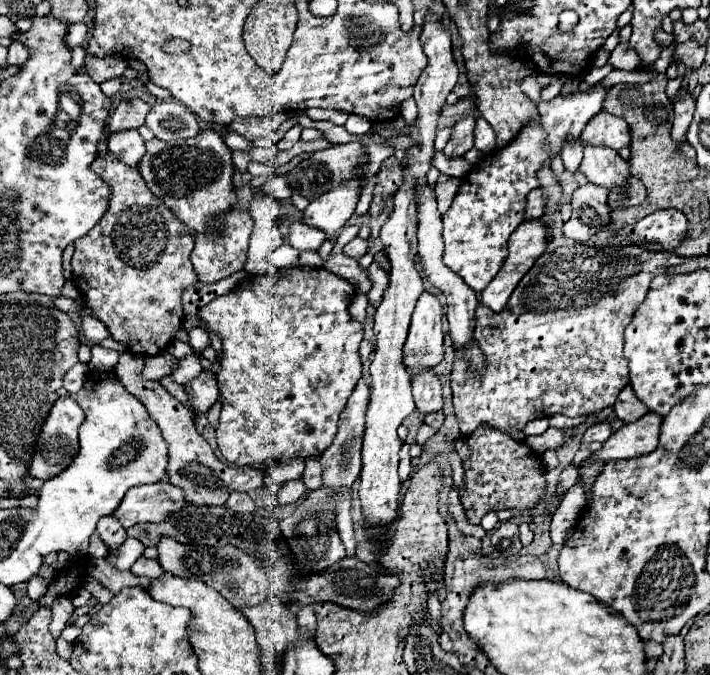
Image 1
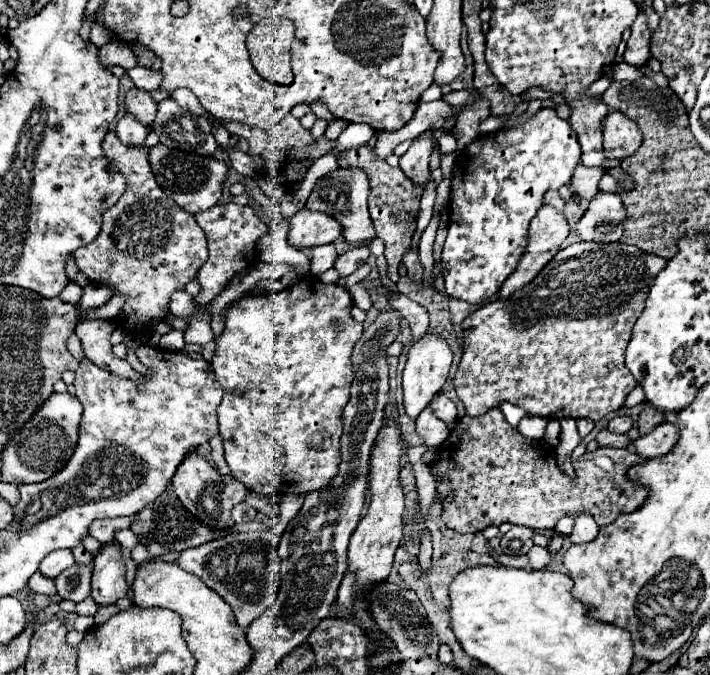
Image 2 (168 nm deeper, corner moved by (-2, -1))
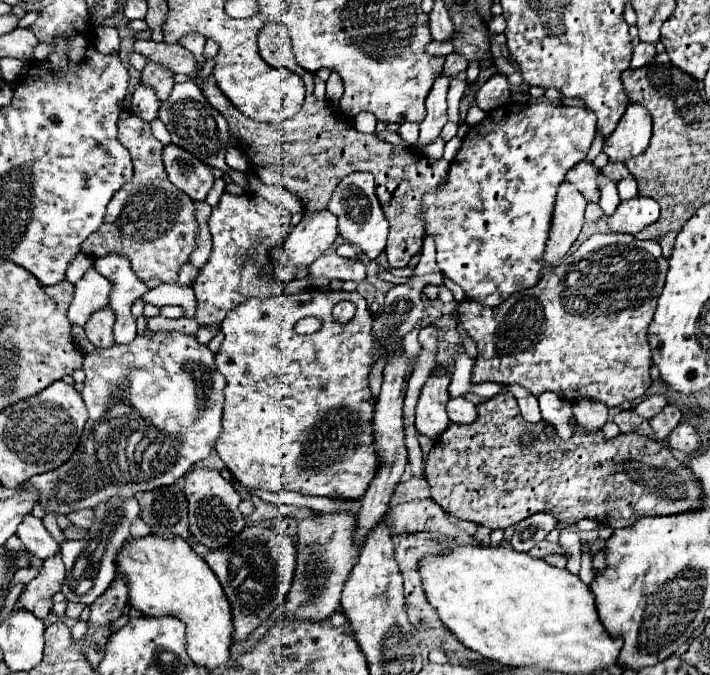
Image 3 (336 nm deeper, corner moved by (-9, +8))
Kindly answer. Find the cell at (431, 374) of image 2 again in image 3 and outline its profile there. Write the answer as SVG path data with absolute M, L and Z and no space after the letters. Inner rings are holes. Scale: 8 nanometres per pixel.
M431 374L423 384L417 400L415 428L431 440L437 440L439 434L443 434L443 430L449 426L449 418L445 412L445 404L449 400L449 382L449 374Z

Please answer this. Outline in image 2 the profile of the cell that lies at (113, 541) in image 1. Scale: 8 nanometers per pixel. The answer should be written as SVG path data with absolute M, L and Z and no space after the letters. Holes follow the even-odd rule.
M116 543L106 545L94 557L92 575L92 599L98 607L114 605L118 599L128 595L128 585L124 579L124 559Z

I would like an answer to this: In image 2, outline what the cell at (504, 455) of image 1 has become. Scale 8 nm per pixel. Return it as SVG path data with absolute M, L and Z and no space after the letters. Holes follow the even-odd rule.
M494 407L492 411L486 411L482 417L464 415L462 419L458 419L448 439L436 449L436 461L430 465L430 471L434 477L448 479L452 485L452 493L450 493L452 501L442 501L442 495L438 495L438 501L442 503L442 519L446 527L458 533L478 533L490 525L502 525L502 523L526 525L532 529L554 529L560 517L564 515L578 517L580 513L592 515L600 527L606 527L608 523L614 523L618 515L636 511L636 507L640 507L640 503L648 499L648 487L640 487L640 483L632 483L626 475L628 469L636 463L644 463L644 459L636 455L632 447L630 449L600 447L592 453L586 451L574 463L574 477L570 477L558 469L556 451L546 441L524 439L514 427L508 425L502 411Z

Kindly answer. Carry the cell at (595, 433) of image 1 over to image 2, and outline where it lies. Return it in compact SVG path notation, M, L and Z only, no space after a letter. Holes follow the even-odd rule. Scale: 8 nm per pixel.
M622 415L622 417L614 417L610 423L608 423L608 429L614 431L614 433L628 433L632 429L632 419Z

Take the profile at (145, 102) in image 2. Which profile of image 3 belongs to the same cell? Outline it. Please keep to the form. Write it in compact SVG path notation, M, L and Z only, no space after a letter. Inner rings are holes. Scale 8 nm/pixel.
M149 62L145 66L145 70L141 72L141 84L151 86L155 90L157 98L163 102L171 94L171 90L173 90L173 76L175 74L171 70L167 70L165 66Z

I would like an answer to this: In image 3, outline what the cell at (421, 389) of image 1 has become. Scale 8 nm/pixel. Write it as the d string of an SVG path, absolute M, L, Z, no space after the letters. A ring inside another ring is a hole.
M463 396L451 398L447 402L447 414L449 414L449 420L455 424L471 424L477 418L475 404Z

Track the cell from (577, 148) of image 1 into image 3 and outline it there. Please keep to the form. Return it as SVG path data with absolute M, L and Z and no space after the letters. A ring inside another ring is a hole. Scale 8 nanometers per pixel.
M599 172L597 176L597 184L599 184L599 206L605 214L611 214L611 210L615 210L615 206L621 202L617 196L617 186L603 172Z

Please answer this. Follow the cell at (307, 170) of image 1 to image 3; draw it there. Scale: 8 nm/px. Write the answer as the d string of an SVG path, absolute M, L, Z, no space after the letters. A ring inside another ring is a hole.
M353 172L347 174L335 188L327 210L331 210L339 218L339 234L359 246L363 254L369 260L375 260L383 250L389 234L389 224L383 216L383 210L379 206L379 200L375 196L375 186L373 186L373 174L371 172Z

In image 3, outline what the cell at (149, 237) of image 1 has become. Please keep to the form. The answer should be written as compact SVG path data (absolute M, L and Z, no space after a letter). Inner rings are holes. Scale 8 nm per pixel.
M123 110L121 116L119 116L119 122L117 122L117 130L119 130L117 140L131 152L135 174L133 174L133 180L127 186L123 186L123 190L119 190L111 198L111 202L107 204L107 214L105 214L103 224L99 226L97 232L93 232L81 244L81 252L89 254L93 258L101 258L101 256L107 256L107 254L125 256L131 262L133 272L141 280L143 280L143 276L153 276L153 278L159 278L165 284L175 284L181 266L189 262L191 252L197 248L199 224L195 220L195 202L187 194L183 194L179 188L175 188L175 184L171 184L167 180L165 168L163 168L163 162L161 162L163 144L153 138L149 124L135 118L135 114L131 114L131 110Z

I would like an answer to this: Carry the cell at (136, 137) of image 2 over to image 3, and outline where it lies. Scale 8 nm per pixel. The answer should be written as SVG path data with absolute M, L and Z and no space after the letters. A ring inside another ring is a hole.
M137 86L131 96L131 112L137 114L143 122L153 122L157 118L159 100L155 98L155 92L149 86Z

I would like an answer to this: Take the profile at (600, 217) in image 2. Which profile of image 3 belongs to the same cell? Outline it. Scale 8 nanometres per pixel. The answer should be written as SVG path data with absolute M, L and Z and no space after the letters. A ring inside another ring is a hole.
M637 196L631 200L623 200L617 206L617 210L611 216L607 216L607 226L611 232L637 234L657 218L659 218L659 204L651 198Z

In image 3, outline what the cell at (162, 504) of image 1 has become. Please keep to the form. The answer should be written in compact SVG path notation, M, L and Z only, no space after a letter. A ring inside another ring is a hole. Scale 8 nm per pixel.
M79 510L79 512L71 514L69 520L79 528L91 528L91 524L95 520L95 512L93 510Z

